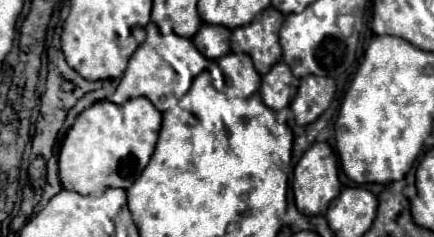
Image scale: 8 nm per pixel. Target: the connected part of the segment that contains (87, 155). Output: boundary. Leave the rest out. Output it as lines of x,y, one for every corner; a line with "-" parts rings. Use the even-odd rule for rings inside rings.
146,97
126,101
124,105
98,101
86,107
62,141
58,157
62,187
80,195
100,195
108,187
128,189
148,165
160,125
162,113

